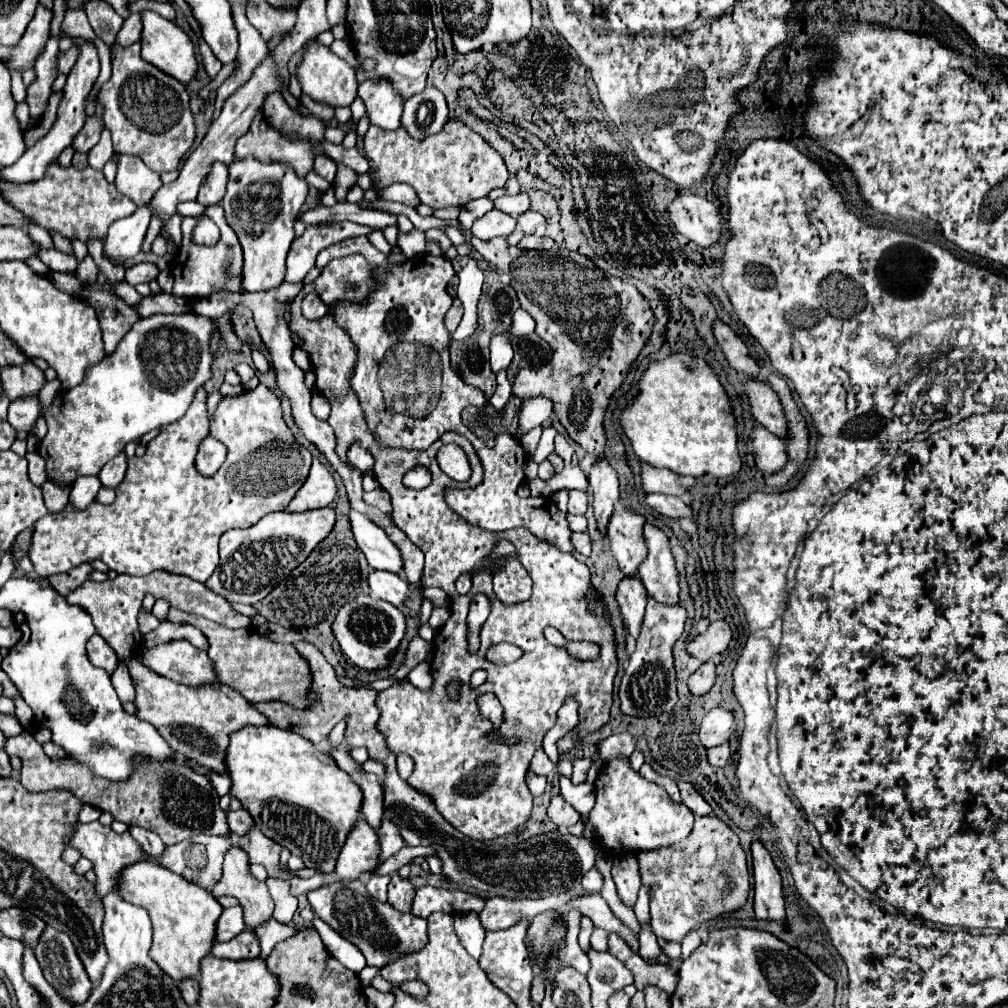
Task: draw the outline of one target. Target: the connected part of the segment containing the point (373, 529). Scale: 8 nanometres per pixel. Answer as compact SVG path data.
M351 510L349 512L351 532L359 550L365 554L367 562L375 570L389 570L389 572L403 572L403 560L397 546L387 538L387 534L375 526L365 514Z

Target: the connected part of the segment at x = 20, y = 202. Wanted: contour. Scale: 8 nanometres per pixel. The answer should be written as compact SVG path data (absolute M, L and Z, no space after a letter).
M57 160L47 168L47 176L43 180L37 180L35 184L3 184L3 200L9 200L13 208L19 208L29 222L35 220L35 224L43 224L47 232L59 232L61 236L67 236L67 240L105 240L107 228L119 220L131 216L137 206L123 194L115 190L115 184L109 184L101 170L95 170L91 166L79 170L75 166L63 168Z

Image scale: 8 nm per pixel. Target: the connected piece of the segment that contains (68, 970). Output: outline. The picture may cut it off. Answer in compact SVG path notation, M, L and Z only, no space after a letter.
M47 926L39 944L35 946L35 952L37 952L35 958L41 964L45 980L59 992L59 996L63 996L63 1000L71 1000L71 1004L75 1004L75 1006L81 1006L83 1002L87 1002L93 984L91 984L91 980L83 968L83 962L79 960L77 952L75 952L71 938L65 932L59 932L59 930Z

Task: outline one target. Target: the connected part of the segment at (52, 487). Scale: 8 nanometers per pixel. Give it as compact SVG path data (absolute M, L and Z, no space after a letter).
M47 480L43 484L43 500L45 500L45 506L47 506L49 514L57 514L57 512L61 512L67 506L69 490Z

